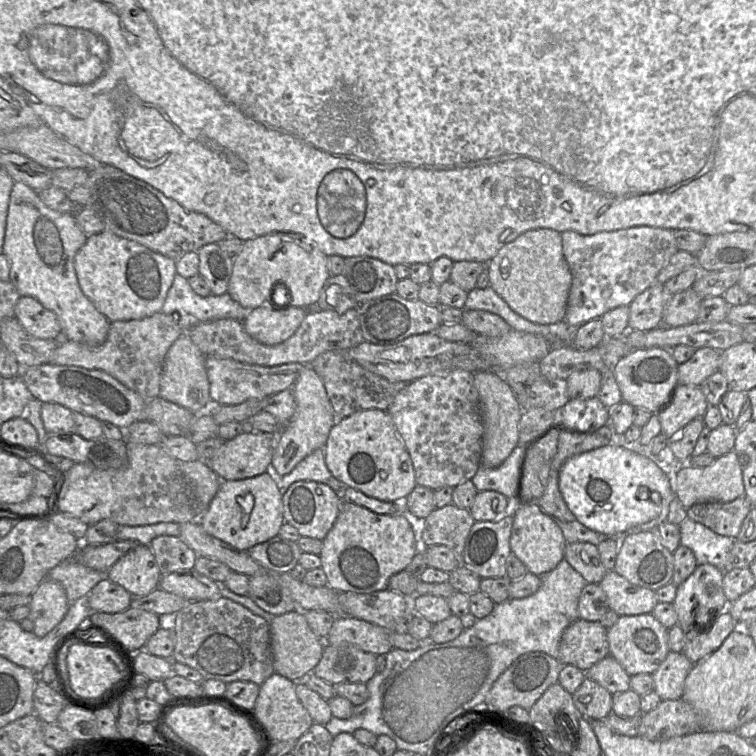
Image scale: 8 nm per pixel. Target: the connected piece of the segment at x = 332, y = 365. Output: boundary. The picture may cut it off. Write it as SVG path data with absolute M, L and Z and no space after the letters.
M331 350L318 355L310 364L324 383L328 398L338 419L357 411L380 409L387 411L395 396L409 382L391 382L353 360L347 350Z

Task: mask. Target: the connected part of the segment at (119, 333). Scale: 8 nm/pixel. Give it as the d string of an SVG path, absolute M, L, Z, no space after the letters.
M160 311L139 320L111 322L107 340L103 345L90 347L67 340L55 349L50 363L104 371L138 393L144 400L152 400L159 397L165 356L183 333L178 324L178 315L176 312L168 315Z

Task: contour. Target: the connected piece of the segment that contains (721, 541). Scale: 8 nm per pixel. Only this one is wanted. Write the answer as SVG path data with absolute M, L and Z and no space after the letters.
M690 518L680 524L680 544L692 550L697 565L712 564L725 571L727 555L736 538L715 533L708 527Z

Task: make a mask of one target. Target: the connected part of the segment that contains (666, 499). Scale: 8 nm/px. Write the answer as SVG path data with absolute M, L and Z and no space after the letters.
M608 444L569 458L559 471L558 486L576 520L606 536L620 535L656 519L674 497L668 477L651 459L617 444Z

